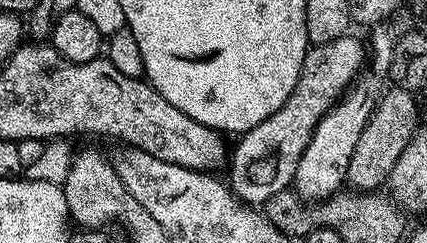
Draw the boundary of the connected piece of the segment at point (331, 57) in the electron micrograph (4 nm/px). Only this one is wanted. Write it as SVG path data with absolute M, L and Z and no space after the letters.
M345 33L334 41L309 46L304 54L298 81L286 97L282 109L278 109L266 121L254 125L254 129L243 132L230 151L230 166L227 168L227 186L233 195L245 205L262 205L274 193L287 191L293 186L298 169L298 161L316 123L332 107L332 104L353 86L360 62L364 59L364 47L352 36Z

